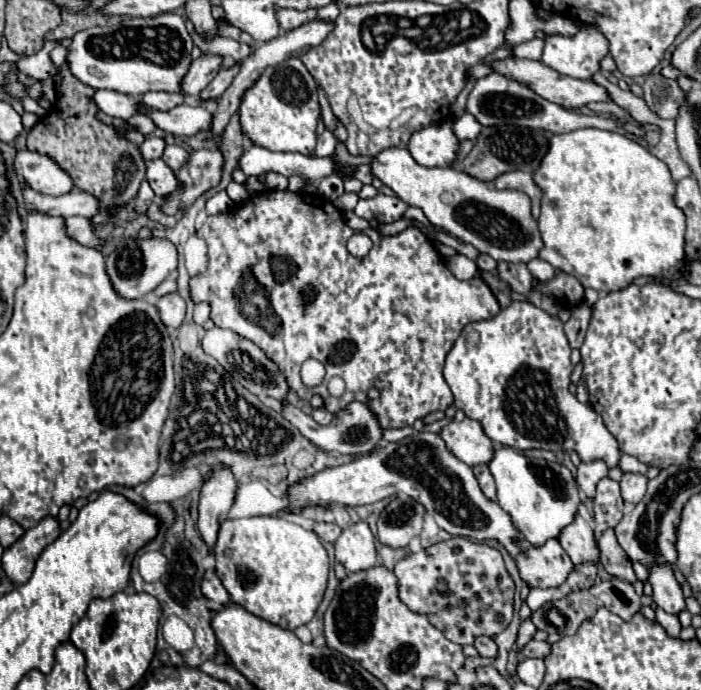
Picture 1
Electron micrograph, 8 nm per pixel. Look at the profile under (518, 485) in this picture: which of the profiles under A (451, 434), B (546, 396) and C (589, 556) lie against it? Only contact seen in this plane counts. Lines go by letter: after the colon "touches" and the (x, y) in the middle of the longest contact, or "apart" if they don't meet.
A: touches (493, 457)
B: touches (513, 448)
C: touches (567, 525)

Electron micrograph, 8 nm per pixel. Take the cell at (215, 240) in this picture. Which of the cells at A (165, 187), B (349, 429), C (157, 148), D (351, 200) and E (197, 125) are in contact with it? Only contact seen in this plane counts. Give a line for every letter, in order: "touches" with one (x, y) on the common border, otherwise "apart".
A: apart
B: touches (368, 407)
C: apart
D: touches (337, 208)
E: apart

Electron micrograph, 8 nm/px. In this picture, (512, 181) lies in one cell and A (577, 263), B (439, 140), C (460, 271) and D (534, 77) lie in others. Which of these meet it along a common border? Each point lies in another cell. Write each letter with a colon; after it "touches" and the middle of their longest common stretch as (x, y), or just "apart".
A: touches (542, 193)
B: apart
C: apart
D: apart

